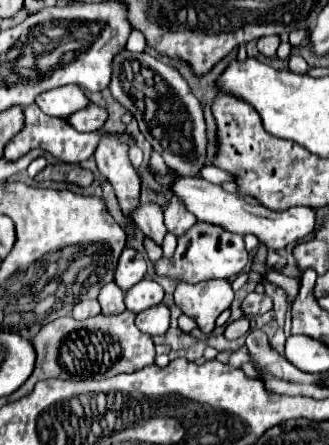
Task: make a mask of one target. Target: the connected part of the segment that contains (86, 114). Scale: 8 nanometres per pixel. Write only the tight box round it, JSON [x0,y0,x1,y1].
[67,104,109,132]

